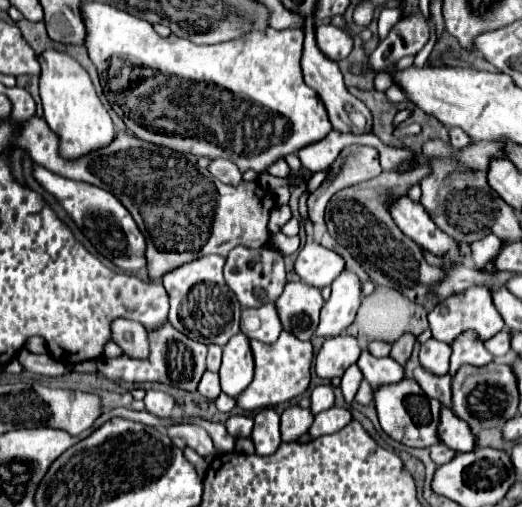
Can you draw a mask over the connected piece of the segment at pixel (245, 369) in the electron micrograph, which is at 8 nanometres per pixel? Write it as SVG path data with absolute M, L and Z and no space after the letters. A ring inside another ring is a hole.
M236 334L228 340L222 354L222 366L220 366L220 384L222 392L236 398L254 376L254 358L250 340L246 334Z

